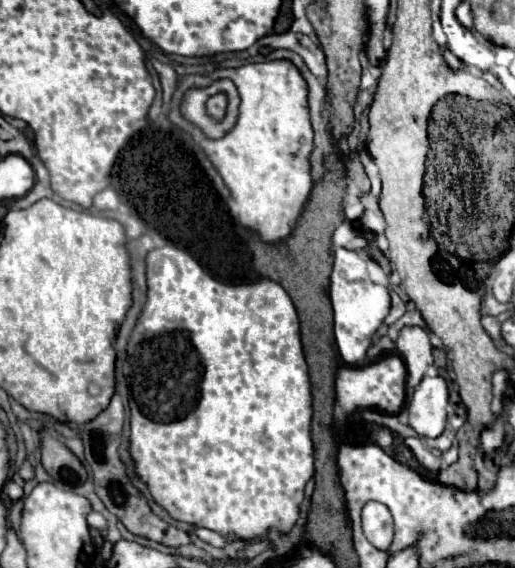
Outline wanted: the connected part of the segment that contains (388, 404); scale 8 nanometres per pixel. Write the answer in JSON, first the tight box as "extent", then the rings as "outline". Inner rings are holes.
{"extent":[333,356,407,426],"outline":[[[387,356],[377,360],[375,364],[367,364],[361,368],[343,366],[335,382],[337,388],[337,402],[333,409],[335,426],[342,426],[357,407],[373,408],[389,414],[400,412],[405,402],[405,374],[407,374],[407,370],[401,368],[403,366],[401,362],[403,360],[399,356]]]}

